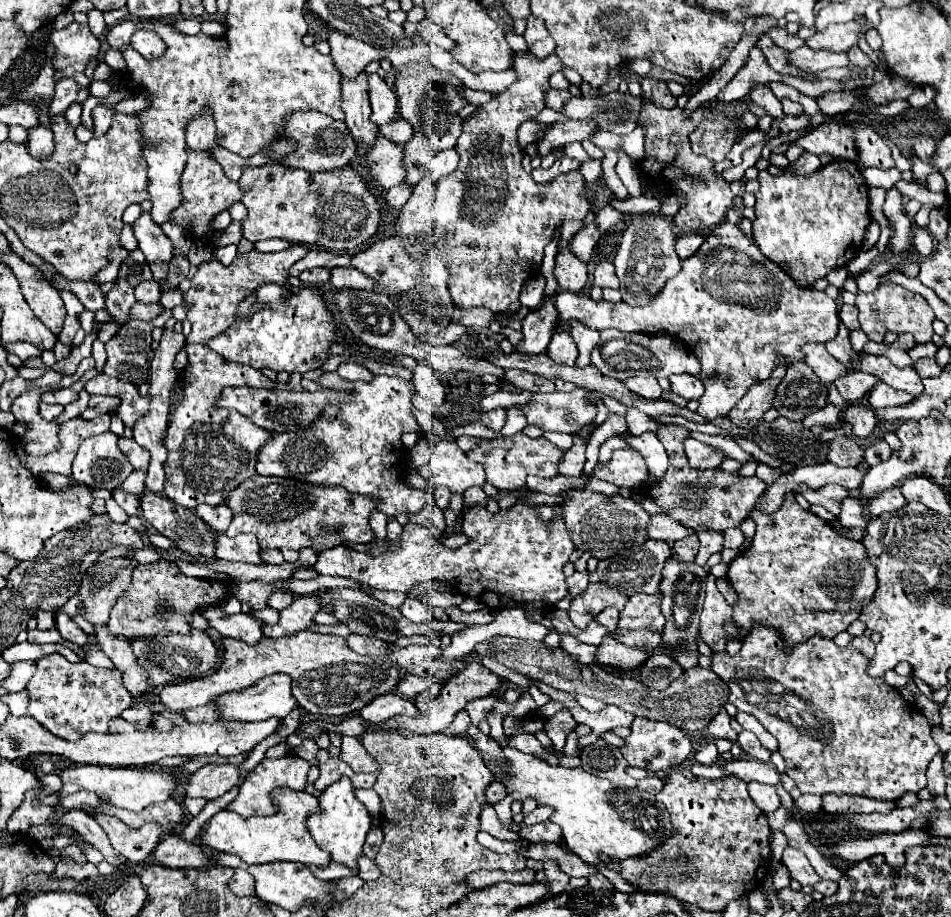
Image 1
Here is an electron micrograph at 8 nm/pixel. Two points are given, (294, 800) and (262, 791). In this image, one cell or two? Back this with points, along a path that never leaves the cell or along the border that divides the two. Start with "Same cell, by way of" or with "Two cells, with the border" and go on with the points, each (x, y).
Two cells, with the border (227, 809), (245, 818), (272, 816), (279, 809), (275, 802), (273, 802), (273, 792), (275, 790), (287, 788), (287, 790), (292, 791), (305, 791)

